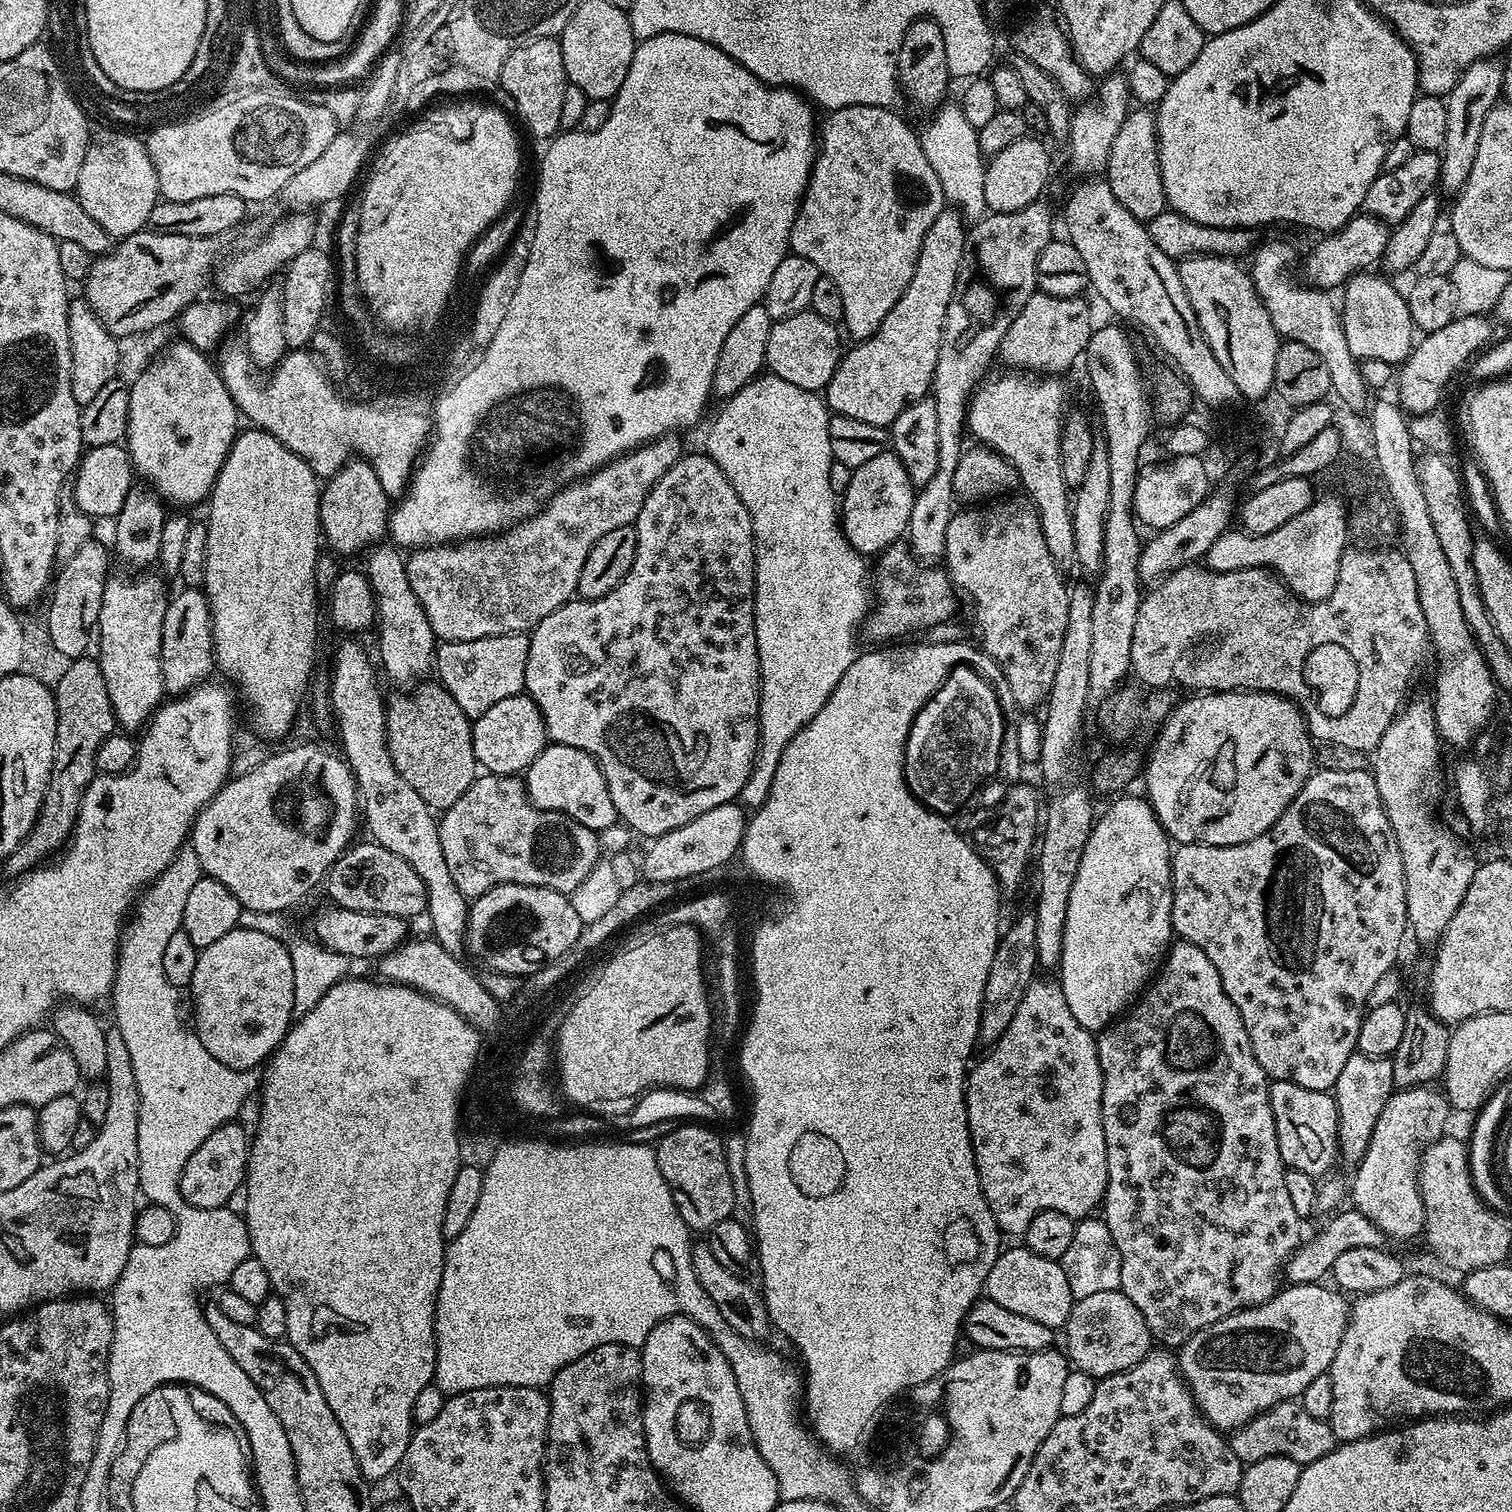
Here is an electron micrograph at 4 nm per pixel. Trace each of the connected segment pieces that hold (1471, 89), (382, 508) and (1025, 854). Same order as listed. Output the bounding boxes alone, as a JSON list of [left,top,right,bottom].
[[1438,57,1504,193],[320,458,390,556],[970,784,1042,897]]

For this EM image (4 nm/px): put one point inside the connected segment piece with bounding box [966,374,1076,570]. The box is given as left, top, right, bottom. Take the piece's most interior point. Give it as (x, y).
(1020, 418)

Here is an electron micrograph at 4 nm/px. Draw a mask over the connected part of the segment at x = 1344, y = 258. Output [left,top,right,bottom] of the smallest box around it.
[1304,214,1390,290]

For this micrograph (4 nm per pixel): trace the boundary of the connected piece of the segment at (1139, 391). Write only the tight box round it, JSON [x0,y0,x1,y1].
[1086,323,1150,706]

